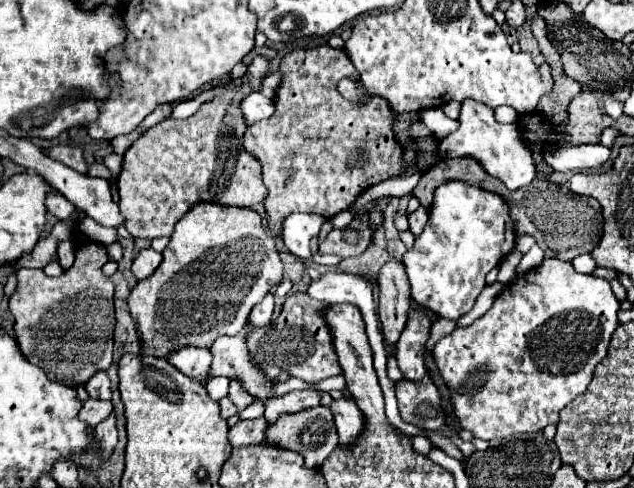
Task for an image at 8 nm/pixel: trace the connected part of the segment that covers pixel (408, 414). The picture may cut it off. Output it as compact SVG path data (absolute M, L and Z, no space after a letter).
M428 375L420 383L408 379L398 381L396 399L404 423L412 423L420 429L430 429L430 431L438 429L444 423L440 395Z

